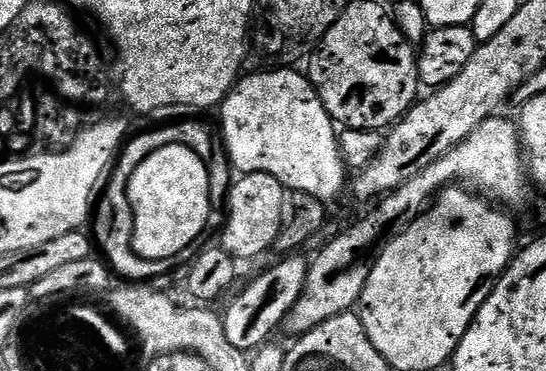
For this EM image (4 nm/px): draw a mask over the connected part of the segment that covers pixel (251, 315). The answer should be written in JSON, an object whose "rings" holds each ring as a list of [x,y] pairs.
{"rings":[[[285,256],[274,264],[270,270],[265,270],[229,307],[223,311],[221,322],[227,339],[244,352],[255,352],[274,337],[273,334],[284,323],[285,318],[291,312],[295,300],[305,287],[309,262],[301,256]]]}

